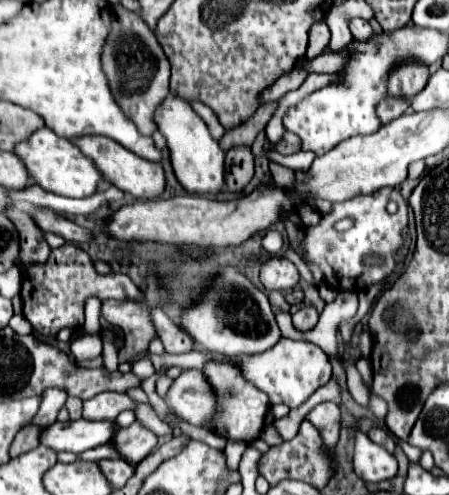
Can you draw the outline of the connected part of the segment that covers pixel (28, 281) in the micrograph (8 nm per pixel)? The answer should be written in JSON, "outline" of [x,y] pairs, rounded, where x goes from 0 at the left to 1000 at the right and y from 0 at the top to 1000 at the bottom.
{"outline":[[[147,491],[129,503],[116,503],[107,531],[80,531],[80,539],[45,539],[53,552],[49,572],[49,632],[71,653],[76,669],[94,681],[125,681],[134,665],[156,661],[174,665],[189,648],[187,608],[196,600],[218,604],[258,604],[258,608],[316,608],[316,588],[294,572],[276,552],[218,556],[205,523],[178,499]]]}

